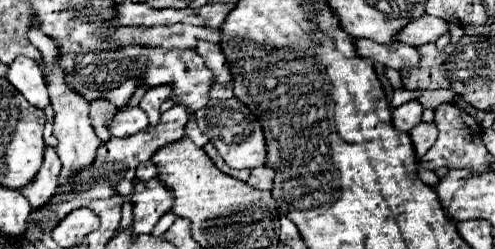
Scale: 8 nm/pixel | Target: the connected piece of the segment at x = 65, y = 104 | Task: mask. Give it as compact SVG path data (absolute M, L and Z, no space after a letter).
M31 21L31 27L27 31L31 45L35 45L41 55L43 55L43 65L45 65L45 81L47 81L47 91L51 97L51 107L53 107L53 135L57 137L59 145L55 147L59 159L61 159L61 181L69 181L69 177L73 177L73 173L77 173L77 169L83 169L85 165L89 165L89 161L93 161L97 147L101 145L101 139L95 135L93 125L89 121L89 107L83 95L79 95L69 83L67 83L67 73L61 65L61 51L55 43L53 37L45 35L41 31L41 25L37 25L37 21Z

